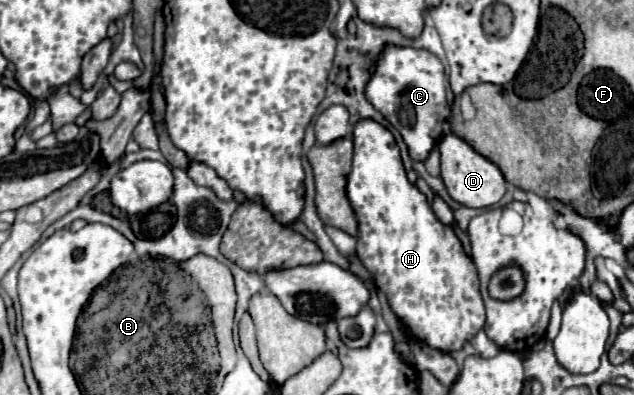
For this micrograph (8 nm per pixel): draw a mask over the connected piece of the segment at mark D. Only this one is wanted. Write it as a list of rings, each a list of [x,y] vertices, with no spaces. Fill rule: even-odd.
[[[448,133],[440,139],[438,143],[440,155],[442,155],[442,179],[446,185],[448,195],[458,201],[460,205],[466,207],[492,207],[496,205],[504,193],[506,193],[506,179],[500,173],[500,169],[490,163],[486,157],[482,157],[480,153],[476,153],[464,139]]]

